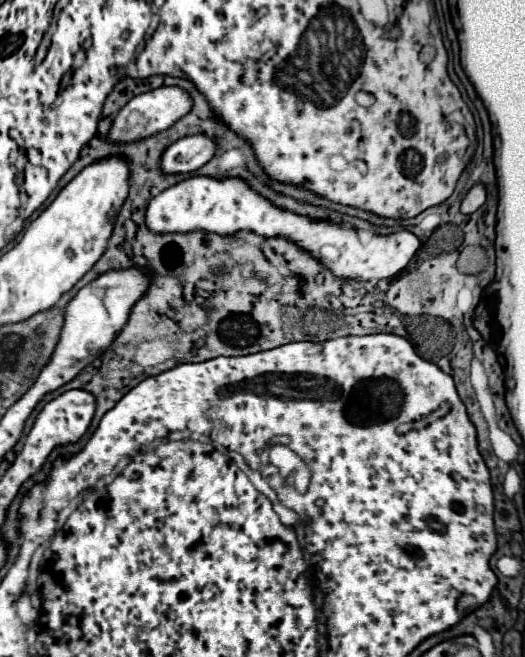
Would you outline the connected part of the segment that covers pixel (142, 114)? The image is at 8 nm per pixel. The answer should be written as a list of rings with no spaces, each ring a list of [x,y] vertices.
[[[162,86],[150,92],[144,92],[140,96],[134,96],[114,118],[112,128],[106,136],[108,142],[138,142],[138,140],[146,140],[158,132],[164,132],[166,128],[170,128],[176,120],[180,120],[182,116],[186,116],[186,112],[190,112],[192,108],[192,100],[190,96],[178,88],[178,86]]]

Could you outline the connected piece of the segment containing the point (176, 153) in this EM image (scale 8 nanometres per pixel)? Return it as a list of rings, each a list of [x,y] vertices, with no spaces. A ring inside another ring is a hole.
[[[186,136],[170,144],[160,160],[162,172],[166,176],[190,174],[202,168],[216,152],[216,142],[208,136]]]

